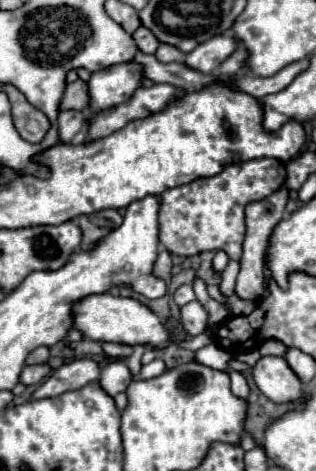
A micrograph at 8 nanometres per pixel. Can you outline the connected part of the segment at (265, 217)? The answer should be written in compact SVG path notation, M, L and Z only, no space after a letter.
M279 188L277 192L273 192L271 196L253 202L247 206L245 216L247 216L247 234L245 234L245 242L243 242L243 258L241 258L241 272L237 278L237 290L235 294L243 300L255 300L261 298L265 292L265 276L263 276L263 258L265 258L265 250L269 246L271 234L275 230L275 226L283 220L285 214L285 204L287 204L289 192L285 188Z

